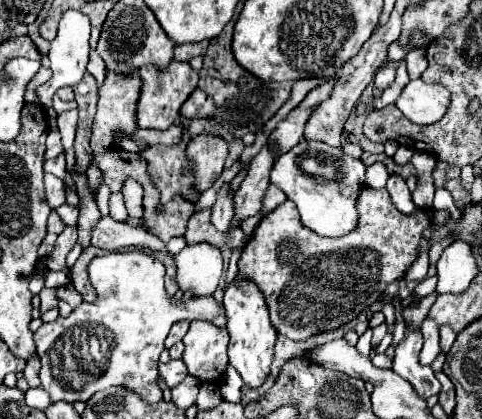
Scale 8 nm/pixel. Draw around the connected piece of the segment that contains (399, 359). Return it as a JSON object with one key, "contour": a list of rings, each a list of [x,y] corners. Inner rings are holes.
{"contour":[[[407,328],[407,338],[395,350],[393,370],[401,378],[405,378],[421,398],[427,400],[427,398],[439,394],[441,384],[429,366],[419,364],[421,346],[423,346],[421,332]]]}

